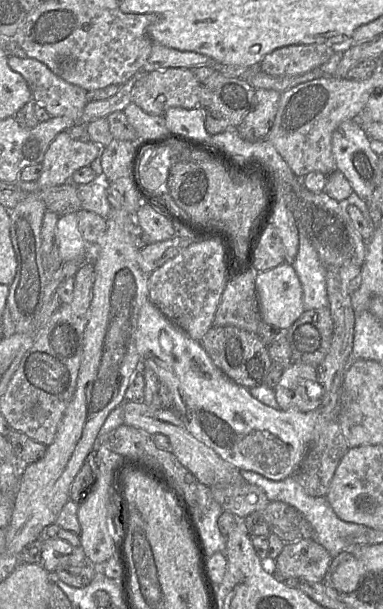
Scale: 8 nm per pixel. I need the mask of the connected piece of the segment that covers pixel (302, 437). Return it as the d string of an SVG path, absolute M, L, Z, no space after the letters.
M150 300L140 309L135 344L141 360L141 368L153 370L159 381L168 387L173 396L175 412L197 440L240 470L253 471L273 481L283 480L296 473L313 432L321 421L319 408L302 412L297 409L276 409L263 404L250 394L248 388L228 378L213 363L200 341L192 339L169 321Z

